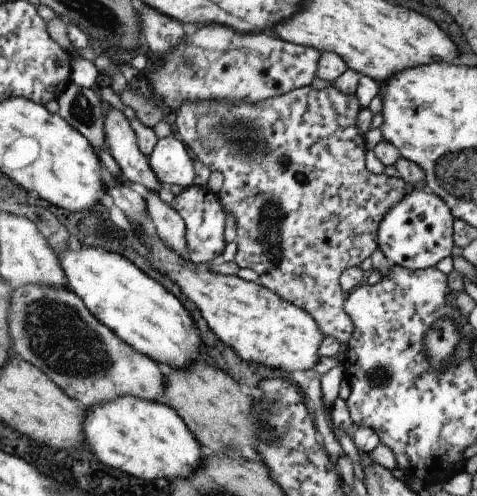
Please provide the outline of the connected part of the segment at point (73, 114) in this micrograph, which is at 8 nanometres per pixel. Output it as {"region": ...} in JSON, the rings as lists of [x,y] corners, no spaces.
{"region":[[[71,82],[57,100],[59,115],[79,130],[92,148],[107,150],[103,129],[107,110],[99,90],[84,89]]]}

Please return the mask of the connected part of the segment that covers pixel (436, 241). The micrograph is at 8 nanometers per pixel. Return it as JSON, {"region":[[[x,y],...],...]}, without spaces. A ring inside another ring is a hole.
{"region":[[[424,185],[416,186],[406,193],[400,202],[385,212],[379,222],[377,243],[384,256],[392,264],[415,271],[435,267],[440,260],[452,256],[455,240],[453,239],[453,212],[448,205]]]}

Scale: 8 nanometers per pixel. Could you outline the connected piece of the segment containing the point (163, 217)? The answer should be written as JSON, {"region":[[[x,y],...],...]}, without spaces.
{"region":[[[147,190],[144,200],[146,211],[154,223],[157,236],[188,261],[189,250],[184,219],[174,210],[174,207],[160,199],[158,191]]]}

